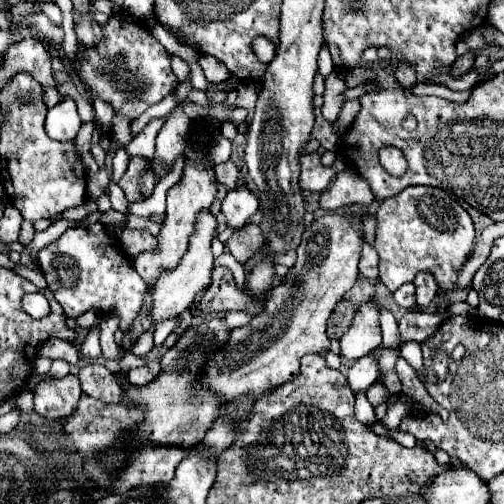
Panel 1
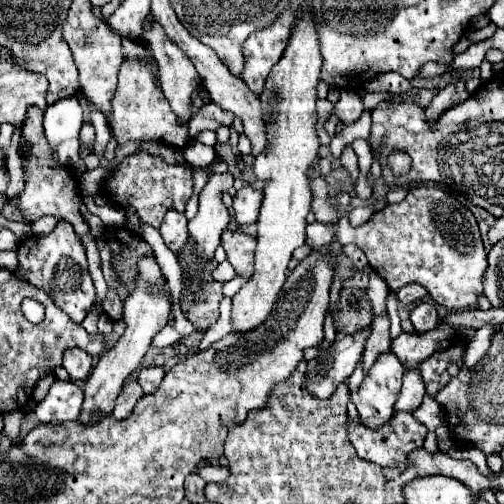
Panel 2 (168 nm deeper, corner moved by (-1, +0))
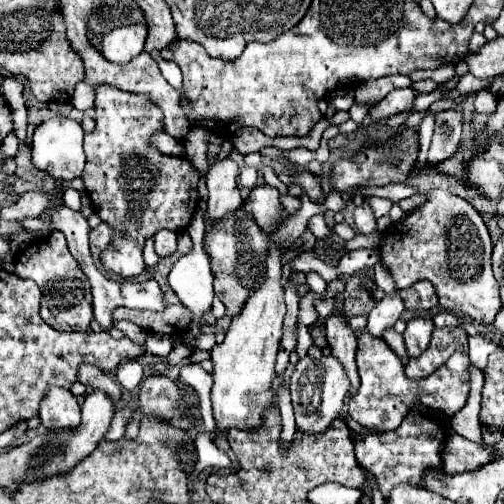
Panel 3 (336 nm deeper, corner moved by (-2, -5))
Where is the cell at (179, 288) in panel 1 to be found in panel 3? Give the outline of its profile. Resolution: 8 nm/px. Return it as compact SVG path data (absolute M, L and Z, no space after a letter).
M221 160L207 170L207 190L209 190L209 208L207 214L211 220L223 218L227 212L237 210L243 204L243 198L237 190L239 166L233 160Z

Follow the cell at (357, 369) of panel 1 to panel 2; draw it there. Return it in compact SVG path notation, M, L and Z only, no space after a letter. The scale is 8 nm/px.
M374 317L372 321L372 335L370 341L366 343L364 349L364 373L368 373L368 369L374 365L374 361L378 359L380 353L390 351L390 319L388 317Z

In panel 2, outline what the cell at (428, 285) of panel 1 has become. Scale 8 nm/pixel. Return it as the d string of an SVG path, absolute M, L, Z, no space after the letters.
M428 301L418 303L410 313L410 321L412 321L412 325L414 325L414 329L418 333L426 333L426 331L434 329L434 325L438 325L436 307L432 303L428 303Z

